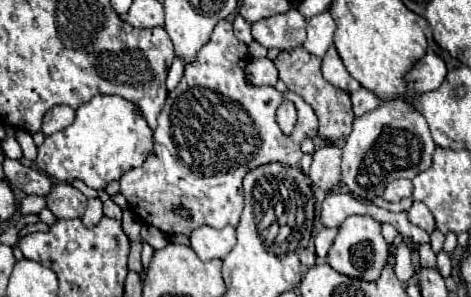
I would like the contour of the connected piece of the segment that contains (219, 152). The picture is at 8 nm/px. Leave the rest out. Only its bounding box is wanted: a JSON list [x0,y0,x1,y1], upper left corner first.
[120,20,318,236]

